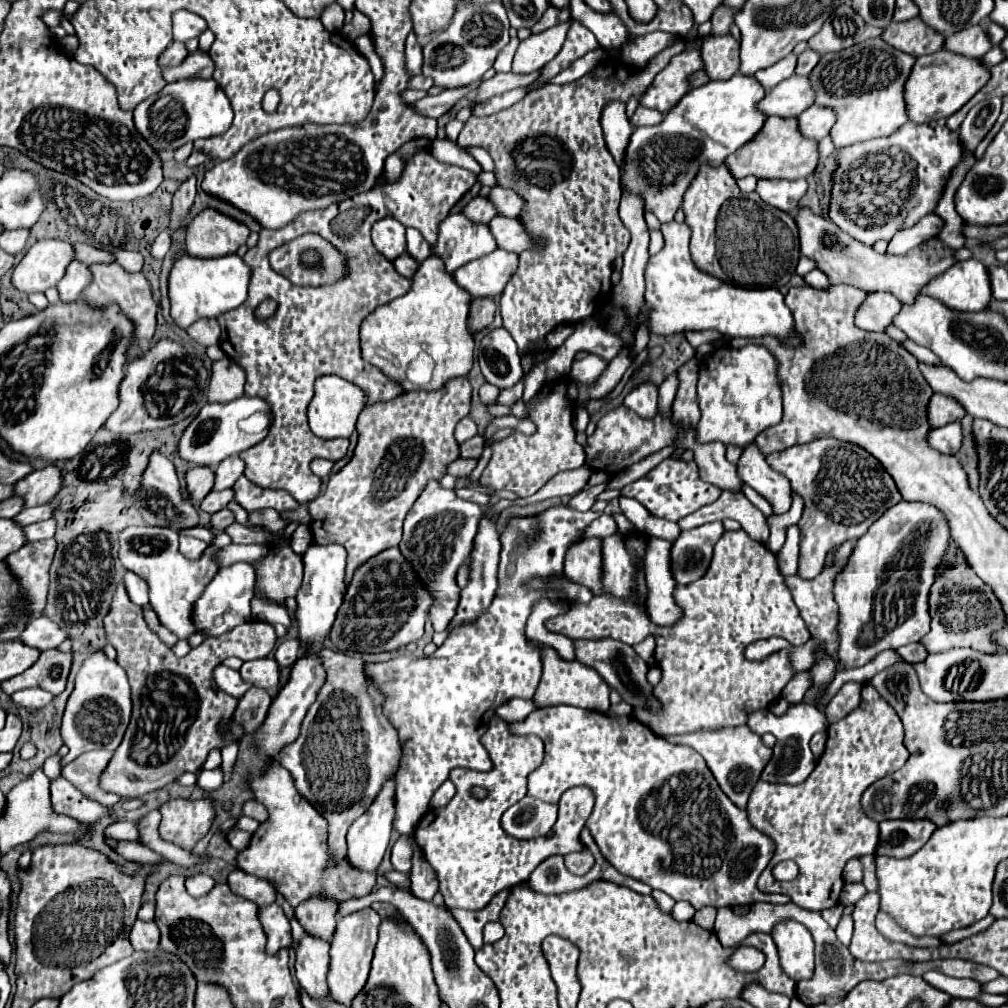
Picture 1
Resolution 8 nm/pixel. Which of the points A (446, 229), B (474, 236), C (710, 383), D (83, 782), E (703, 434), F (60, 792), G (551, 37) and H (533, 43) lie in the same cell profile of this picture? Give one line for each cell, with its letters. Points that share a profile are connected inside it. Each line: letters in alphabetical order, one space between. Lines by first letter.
A B
C E
D
F
G H

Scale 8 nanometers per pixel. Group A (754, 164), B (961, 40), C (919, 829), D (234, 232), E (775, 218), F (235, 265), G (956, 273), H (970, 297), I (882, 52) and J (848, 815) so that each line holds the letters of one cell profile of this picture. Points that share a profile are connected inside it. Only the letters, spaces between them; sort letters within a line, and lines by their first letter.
A
B
C
D
E
F
G H
I
J

